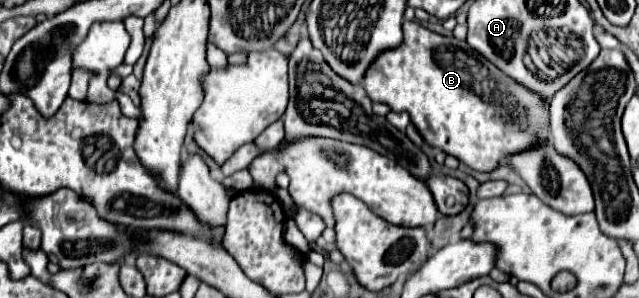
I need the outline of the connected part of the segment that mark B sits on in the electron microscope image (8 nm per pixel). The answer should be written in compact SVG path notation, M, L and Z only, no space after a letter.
M417 21L403 23L403 43L397 49L381 53L367 69L361 85L365 91L369 91L367 95L371 101L387 103L391 111L407 111L415 129L431 147L437 147L443 153L457 157L473 171L489 173L505 163L509 155L527 151L531 147L541 147L547 141L547 99L535 95L533 91L527 91L527 87L509 79L493 63L473 51L465 41L437 35L421 27Z

